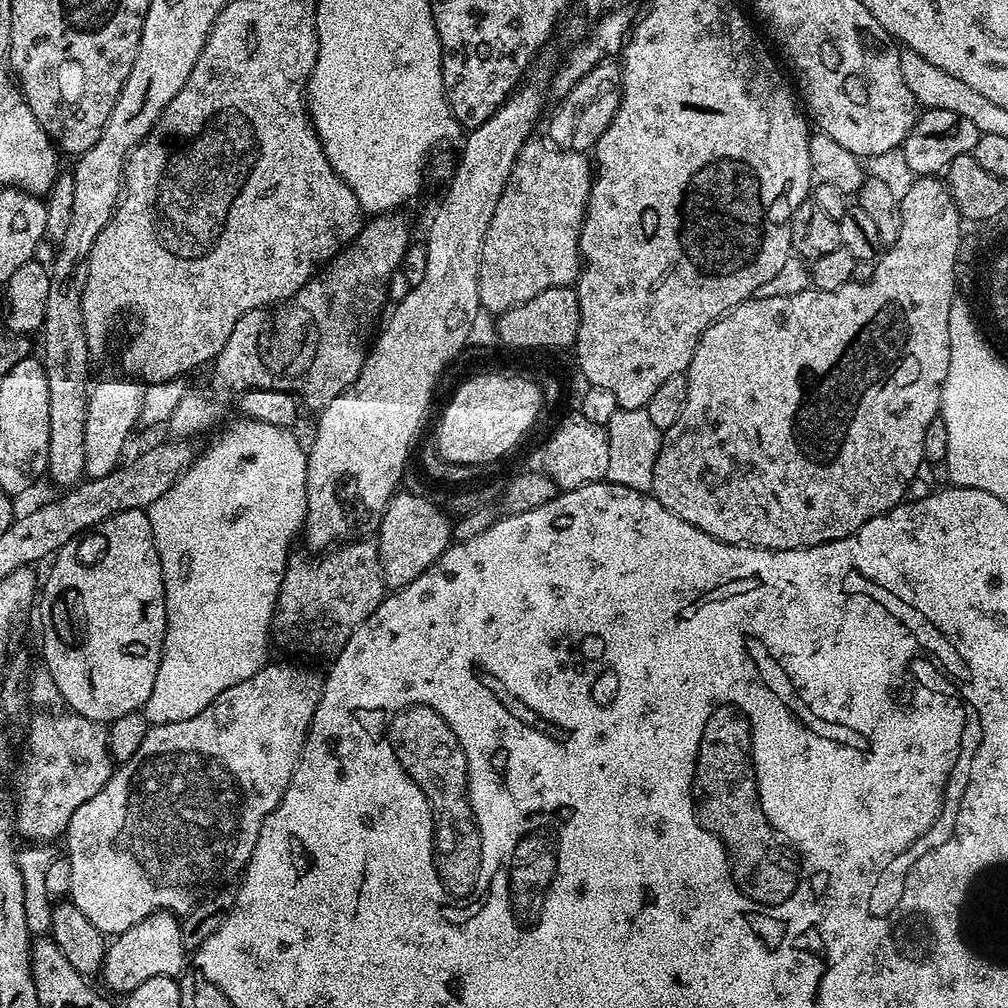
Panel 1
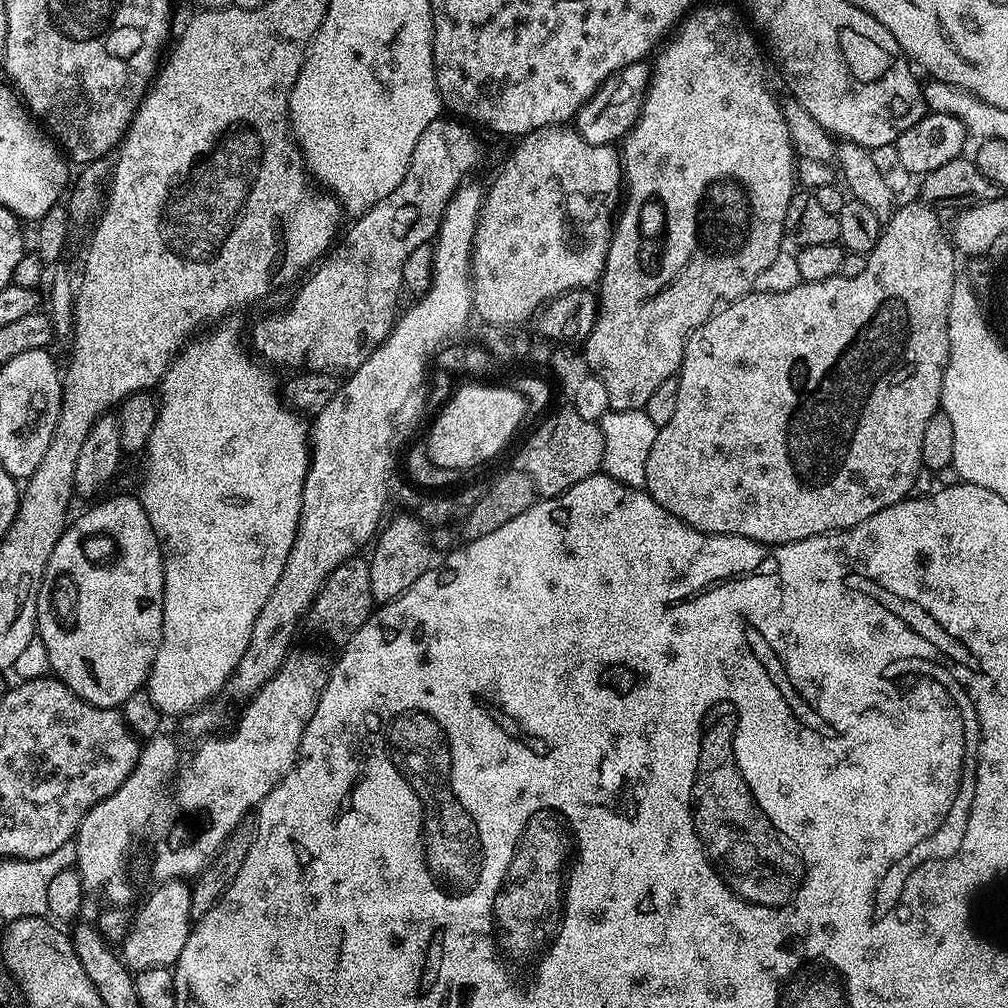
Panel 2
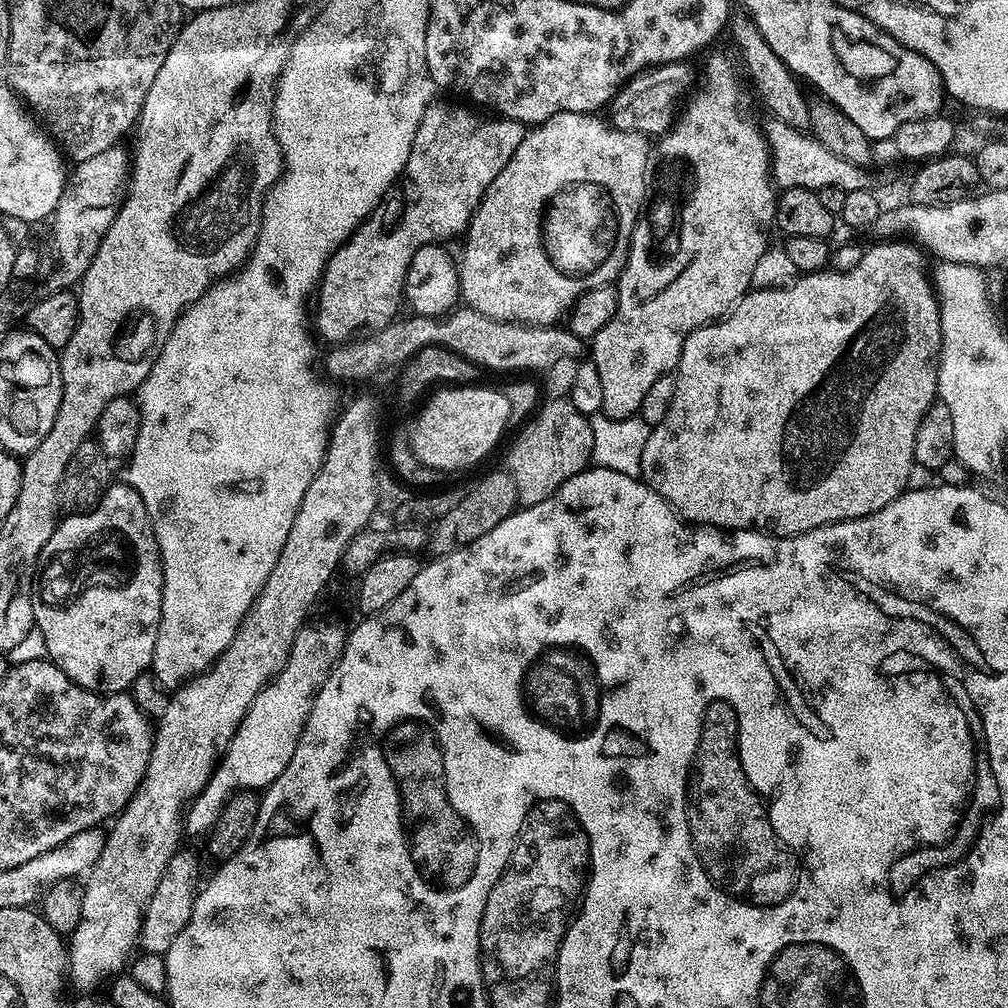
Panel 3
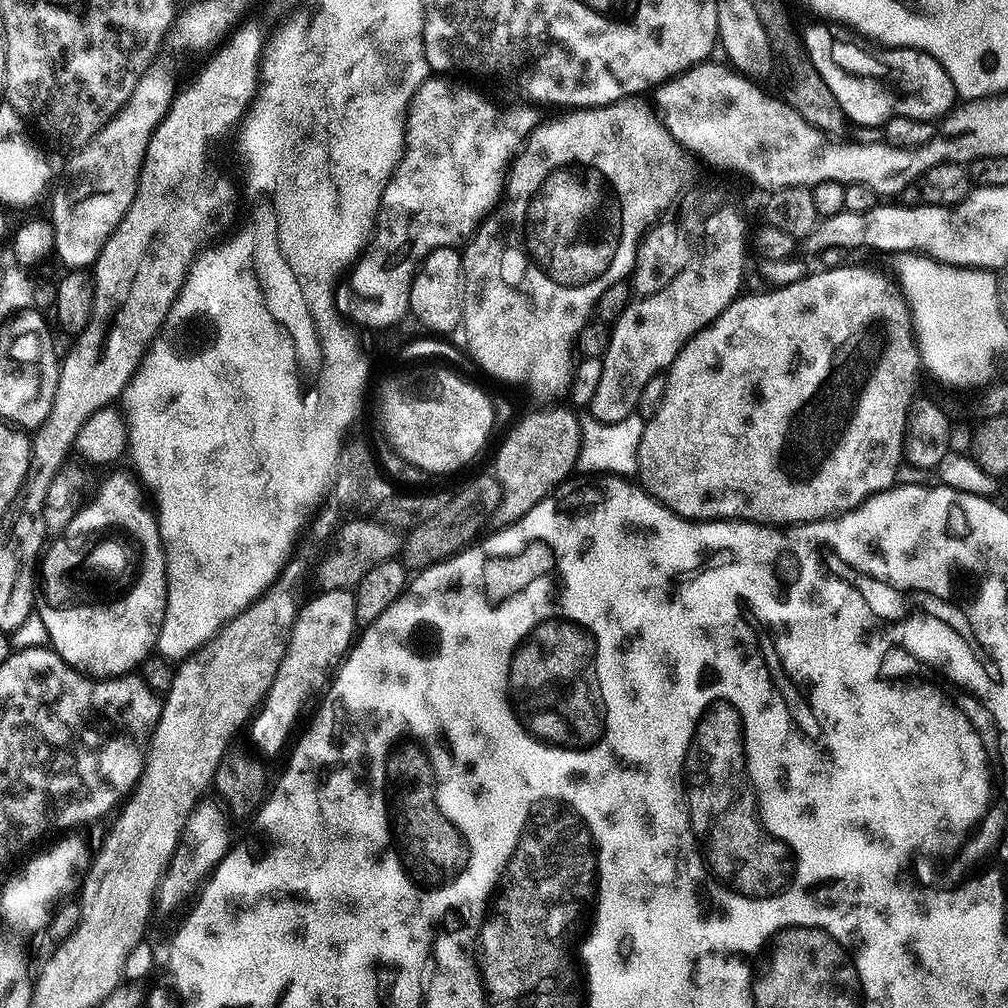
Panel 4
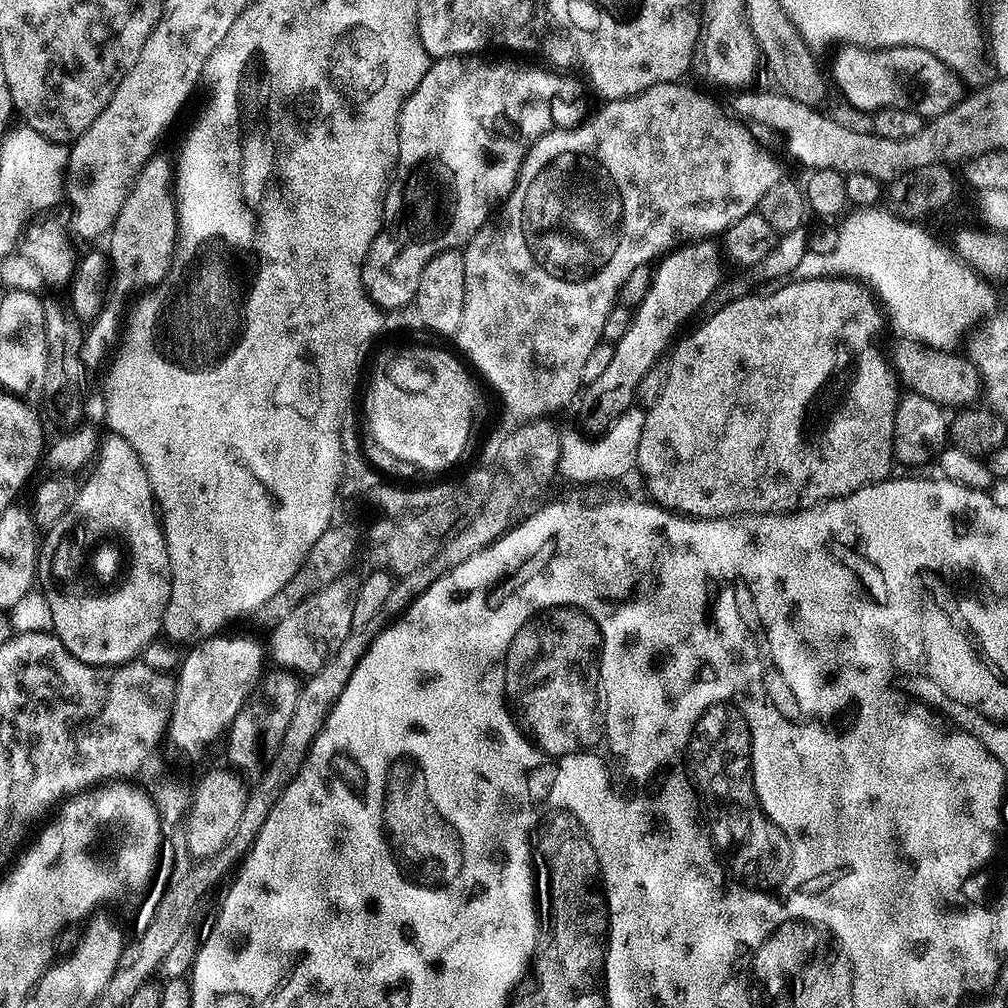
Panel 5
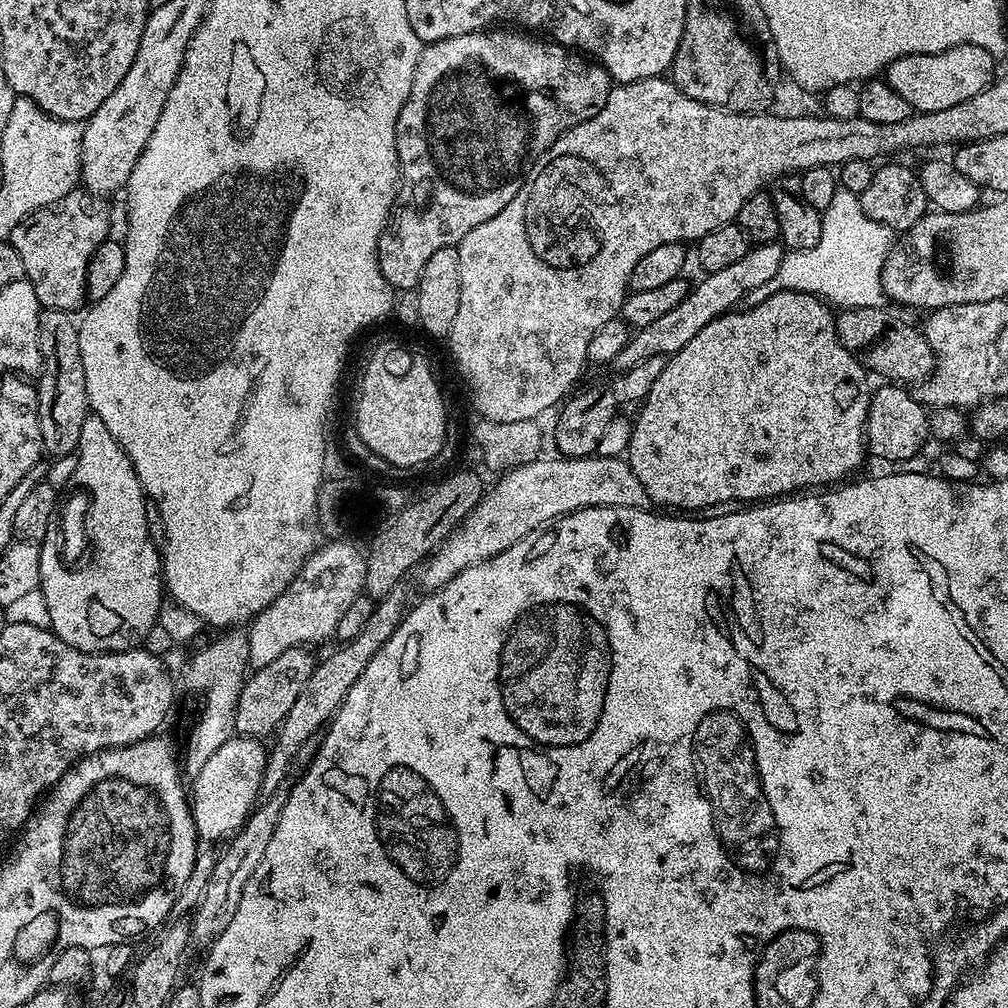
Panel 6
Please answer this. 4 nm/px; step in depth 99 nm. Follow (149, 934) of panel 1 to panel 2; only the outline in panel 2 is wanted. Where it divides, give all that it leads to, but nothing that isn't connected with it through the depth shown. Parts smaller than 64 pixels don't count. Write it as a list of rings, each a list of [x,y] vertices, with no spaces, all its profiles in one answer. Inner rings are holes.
[[[165,880],[155,885],[157,888],[148,896],[148,901],[140,908],[136,921],[131,921],[122,941],[122,959],[133,973],[147,968],[172,968],[186,938],[192,931],[192,890],[184,880]]]

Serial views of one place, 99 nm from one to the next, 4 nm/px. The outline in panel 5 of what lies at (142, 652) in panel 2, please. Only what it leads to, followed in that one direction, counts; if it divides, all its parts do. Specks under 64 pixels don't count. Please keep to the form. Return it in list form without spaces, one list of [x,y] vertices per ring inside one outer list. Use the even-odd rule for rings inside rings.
[[[101,435],[88,474],[88,481],[79,485],[74,499],[90,515],[96,516],[107,531],[119,530],[128,537],[129,554],[134,556],[131,575],[125,589],[88,597],[85,602],[55,592],[50,601],[50,618],[52,632],[74,658],[107,668],[109,664],[127,664],[137,659],[145,646],[161,635],[170,602],[172,575],[168,545],[164,542],[162,520],[156,499],[152,497],[152,487],[140,457],[126,438]]]

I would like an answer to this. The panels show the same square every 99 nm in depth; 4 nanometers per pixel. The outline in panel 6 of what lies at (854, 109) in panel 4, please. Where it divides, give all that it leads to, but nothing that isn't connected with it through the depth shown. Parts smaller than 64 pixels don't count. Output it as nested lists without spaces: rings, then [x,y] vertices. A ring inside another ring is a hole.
[[[959,44],[938,54],[914,54],[898,58],[888,65],[886,79],[888,85],[898,90],[898,94],[902,94],[902,98],[906,98],[916,112],[950,110],[950,106],[958,106],[974,98],[974,94],[992,83],[997,71],[992,60],[995,60],[993,53],[982,50],[982,46]]]

